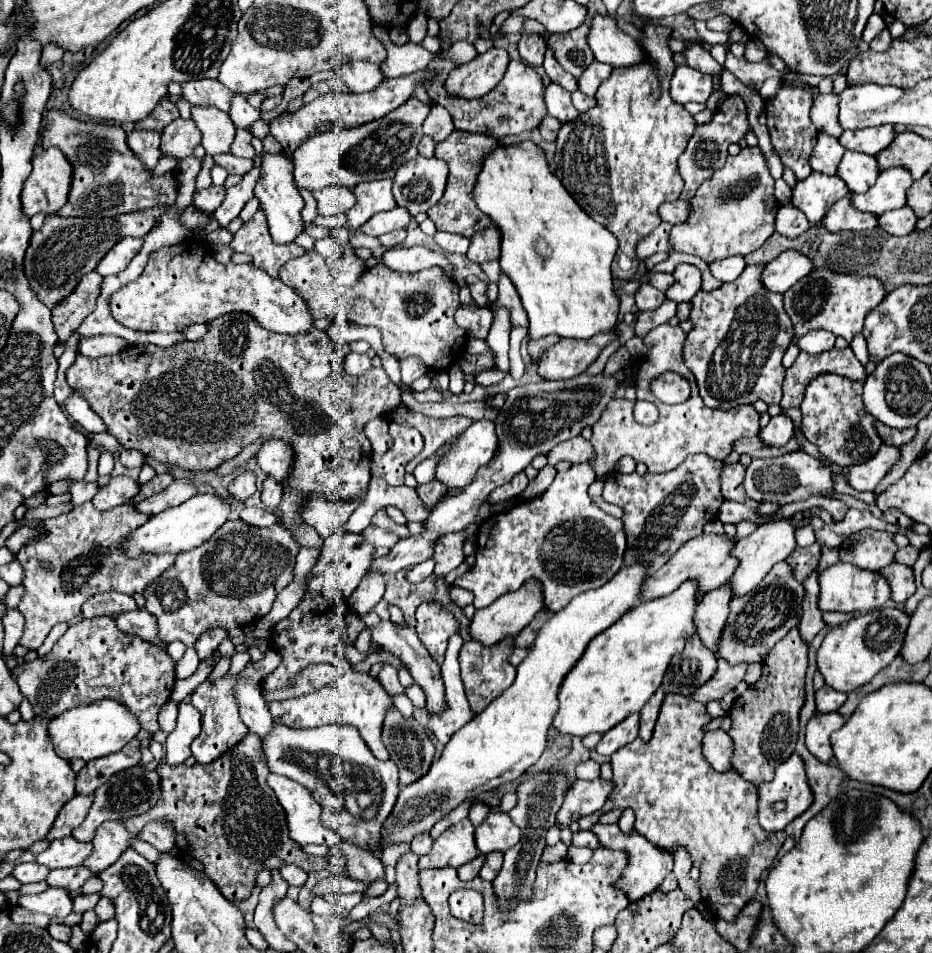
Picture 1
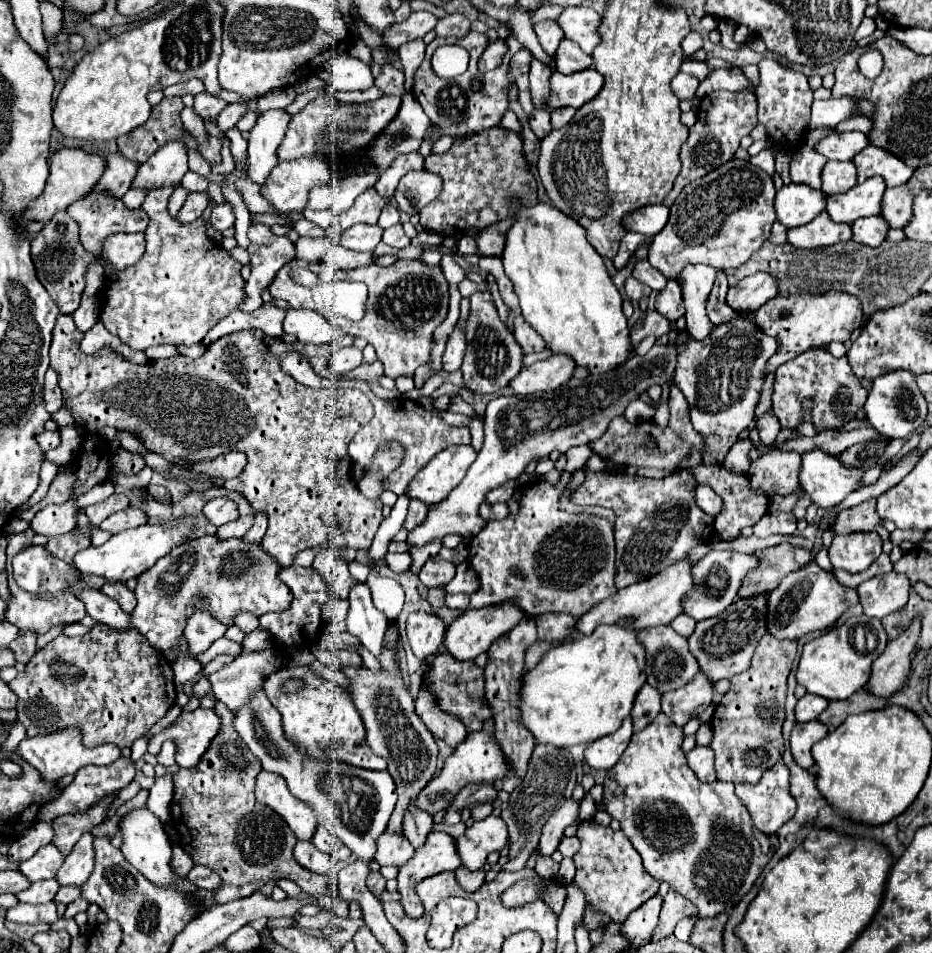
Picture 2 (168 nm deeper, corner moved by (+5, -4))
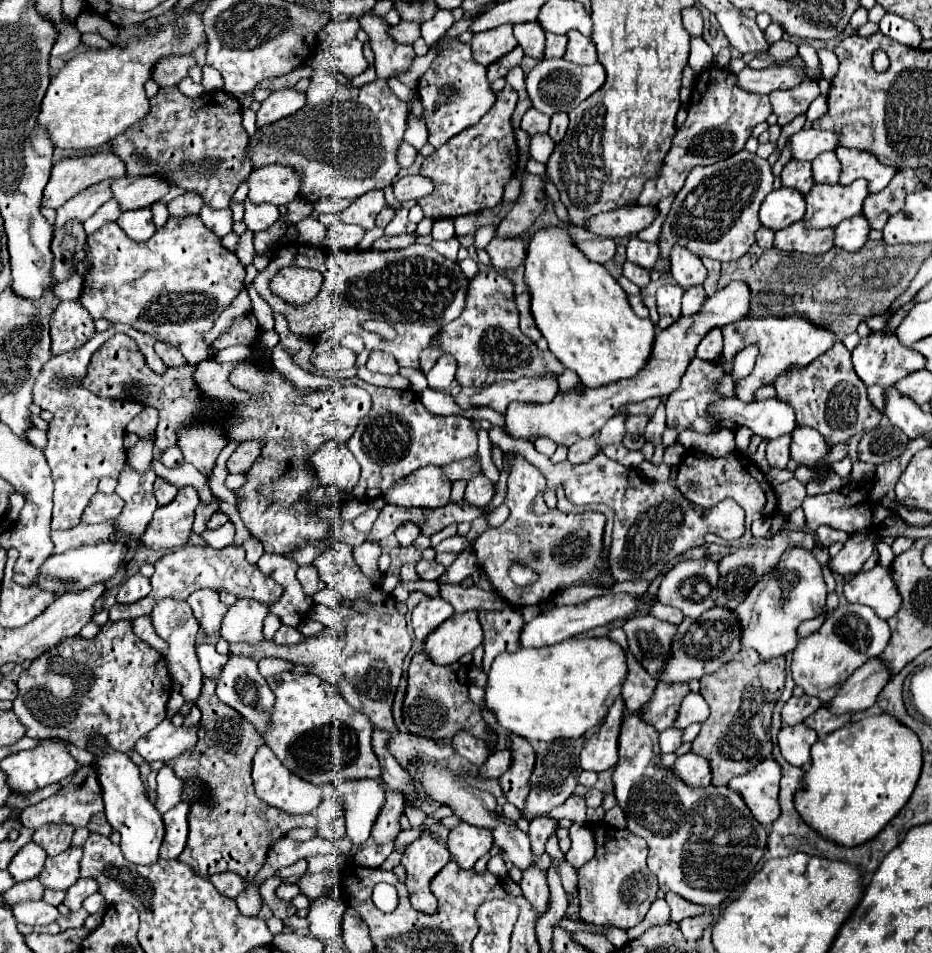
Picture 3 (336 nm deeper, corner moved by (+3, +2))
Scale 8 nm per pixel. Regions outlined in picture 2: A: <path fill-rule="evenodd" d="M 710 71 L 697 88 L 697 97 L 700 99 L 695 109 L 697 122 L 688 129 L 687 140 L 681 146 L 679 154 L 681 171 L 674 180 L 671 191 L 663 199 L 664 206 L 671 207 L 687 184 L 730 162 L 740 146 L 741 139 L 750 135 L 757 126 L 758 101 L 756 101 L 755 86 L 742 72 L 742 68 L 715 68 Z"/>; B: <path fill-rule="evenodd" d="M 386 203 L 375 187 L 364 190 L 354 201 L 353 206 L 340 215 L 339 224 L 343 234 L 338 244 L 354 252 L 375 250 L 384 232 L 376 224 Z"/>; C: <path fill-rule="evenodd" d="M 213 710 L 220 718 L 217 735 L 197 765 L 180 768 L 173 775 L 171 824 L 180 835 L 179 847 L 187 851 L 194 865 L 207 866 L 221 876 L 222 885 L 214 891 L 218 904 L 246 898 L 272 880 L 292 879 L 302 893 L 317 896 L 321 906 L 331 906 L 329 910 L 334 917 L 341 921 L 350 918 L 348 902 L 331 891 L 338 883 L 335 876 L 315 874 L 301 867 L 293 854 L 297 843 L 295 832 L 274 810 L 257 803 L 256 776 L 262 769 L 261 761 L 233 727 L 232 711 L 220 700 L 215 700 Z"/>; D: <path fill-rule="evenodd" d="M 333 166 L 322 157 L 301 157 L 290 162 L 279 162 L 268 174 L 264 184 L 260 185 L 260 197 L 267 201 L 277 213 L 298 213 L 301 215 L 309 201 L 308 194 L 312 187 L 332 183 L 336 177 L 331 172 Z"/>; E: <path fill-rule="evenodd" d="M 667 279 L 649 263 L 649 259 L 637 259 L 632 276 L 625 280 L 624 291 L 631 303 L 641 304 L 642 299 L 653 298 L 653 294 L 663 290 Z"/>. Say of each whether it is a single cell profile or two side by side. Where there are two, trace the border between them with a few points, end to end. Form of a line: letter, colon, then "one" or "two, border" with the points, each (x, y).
A: two, border (754, 93), (748, 90), (737, 92), (712, 90), (704, 94), (700, 99)
B: two, border (375, 225), (360, 222), (343, 230)
C: one
D: one
E: two, border (632, 276), (644, 283), (653, 293)

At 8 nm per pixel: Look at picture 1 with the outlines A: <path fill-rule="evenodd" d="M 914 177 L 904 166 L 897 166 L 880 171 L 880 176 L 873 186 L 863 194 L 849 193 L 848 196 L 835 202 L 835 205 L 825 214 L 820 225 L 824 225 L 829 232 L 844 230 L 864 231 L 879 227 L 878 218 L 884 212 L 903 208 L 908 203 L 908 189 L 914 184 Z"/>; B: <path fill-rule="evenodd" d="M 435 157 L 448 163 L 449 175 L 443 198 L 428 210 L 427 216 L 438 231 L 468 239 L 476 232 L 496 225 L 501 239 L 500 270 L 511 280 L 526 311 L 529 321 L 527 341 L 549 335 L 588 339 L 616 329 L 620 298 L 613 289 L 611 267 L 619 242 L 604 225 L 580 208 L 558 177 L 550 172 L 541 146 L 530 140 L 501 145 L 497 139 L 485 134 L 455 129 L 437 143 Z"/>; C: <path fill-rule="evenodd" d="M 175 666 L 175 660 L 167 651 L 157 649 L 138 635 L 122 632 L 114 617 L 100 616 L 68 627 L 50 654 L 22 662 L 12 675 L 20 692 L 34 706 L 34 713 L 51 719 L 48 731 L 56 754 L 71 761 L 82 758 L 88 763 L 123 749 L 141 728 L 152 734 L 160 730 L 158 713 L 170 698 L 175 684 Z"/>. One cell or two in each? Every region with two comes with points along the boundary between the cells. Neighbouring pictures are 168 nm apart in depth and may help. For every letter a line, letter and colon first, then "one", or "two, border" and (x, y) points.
A: two, border (853, 193), (851, 201), (856, 207), (872, 212), (878, 217)
B: two, border (499, 144), (483, 156), (471, 189), (471, 197), (475, 206), (493, 224)
C: two, border (50, 718), (72, 706), (112, 697), (135, 716), (141, 727)

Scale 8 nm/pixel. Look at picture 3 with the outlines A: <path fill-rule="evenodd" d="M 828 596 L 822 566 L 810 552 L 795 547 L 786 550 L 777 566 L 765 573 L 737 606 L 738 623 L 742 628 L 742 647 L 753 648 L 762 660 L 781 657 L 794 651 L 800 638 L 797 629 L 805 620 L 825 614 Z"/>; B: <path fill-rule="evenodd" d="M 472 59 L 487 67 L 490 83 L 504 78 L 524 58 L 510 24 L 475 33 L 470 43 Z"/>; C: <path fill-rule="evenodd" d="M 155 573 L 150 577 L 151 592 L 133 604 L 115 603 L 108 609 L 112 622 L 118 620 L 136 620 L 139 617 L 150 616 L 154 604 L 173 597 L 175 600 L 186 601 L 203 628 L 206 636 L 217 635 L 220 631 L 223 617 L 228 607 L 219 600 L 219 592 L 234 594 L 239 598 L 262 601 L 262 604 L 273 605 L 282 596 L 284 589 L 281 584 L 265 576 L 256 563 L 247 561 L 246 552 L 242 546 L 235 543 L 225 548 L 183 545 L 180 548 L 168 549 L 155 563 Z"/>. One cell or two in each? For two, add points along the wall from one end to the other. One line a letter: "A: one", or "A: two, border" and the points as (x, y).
A: one
B: two, border (517, 45), (493, 61), (488, 67)
C: two, border (217, 593), (209, 587), (195, 589), (186, 600)

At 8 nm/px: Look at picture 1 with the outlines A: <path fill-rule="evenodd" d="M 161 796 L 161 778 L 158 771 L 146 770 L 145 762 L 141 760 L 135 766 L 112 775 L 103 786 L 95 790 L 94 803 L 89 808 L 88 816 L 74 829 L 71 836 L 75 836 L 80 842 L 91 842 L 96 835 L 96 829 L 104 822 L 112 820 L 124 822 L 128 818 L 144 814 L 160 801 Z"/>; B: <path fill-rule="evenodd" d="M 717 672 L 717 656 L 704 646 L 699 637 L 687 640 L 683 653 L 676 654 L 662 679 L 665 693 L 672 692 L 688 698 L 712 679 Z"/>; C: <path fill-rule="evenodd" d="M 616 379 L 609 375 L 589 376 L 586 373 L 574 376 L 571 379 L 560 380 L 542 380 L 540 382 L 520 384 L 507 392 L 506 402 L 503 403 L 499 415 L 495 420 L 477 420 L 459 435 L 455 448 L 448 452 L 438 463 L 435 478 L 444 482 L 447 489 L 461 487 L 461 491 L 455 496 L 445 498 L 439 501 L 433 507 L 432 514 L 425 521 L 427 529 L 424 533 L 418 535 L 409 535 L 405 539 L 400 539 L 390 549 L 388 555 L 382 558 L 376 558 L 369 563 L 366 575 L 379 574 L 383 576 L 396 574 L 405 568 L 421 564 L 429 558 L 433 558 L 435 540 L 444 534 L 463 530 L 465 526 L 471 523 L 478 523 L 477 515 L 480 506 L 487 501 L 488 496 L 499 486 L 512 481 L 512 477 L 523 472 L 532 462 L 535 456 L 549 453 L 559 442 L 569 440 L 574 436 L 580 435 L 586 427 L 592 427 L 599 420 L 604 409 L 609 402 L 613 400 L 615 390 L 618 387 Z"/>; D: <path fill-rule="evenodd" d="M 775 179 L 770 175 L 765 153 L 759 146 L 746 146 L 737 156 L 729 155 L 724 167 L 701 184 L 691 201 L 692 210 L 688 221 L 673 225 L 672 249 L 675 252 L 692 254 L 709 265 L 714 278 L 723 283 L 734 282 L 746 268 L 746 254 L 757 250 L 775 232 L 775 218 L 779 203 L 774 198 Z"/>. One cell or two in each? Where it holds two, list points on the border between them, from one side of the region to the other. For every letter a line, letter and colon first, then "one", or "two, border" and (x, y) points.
A: one
B: one
C: two, border (495, 420), (498, 435), (496, 453), (462, 488)
D: two, border (744, 256), (742, 254), (731, 255), (708, 264)

